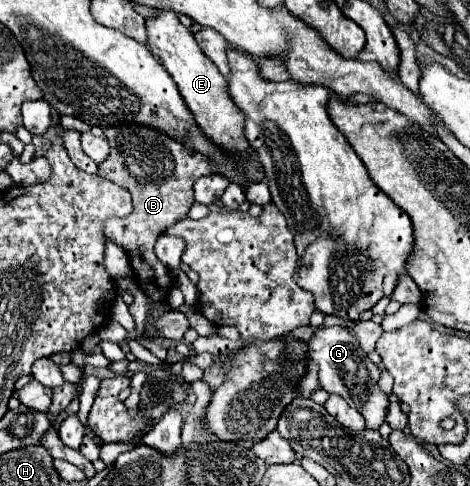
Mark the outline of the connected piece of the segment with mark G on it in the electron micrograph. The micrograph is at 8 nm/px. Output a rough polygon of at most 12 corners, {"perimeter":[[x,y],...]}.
{"perimeter":[[349,328],[309,340],[319,384],[377,430],[389,402]]}

